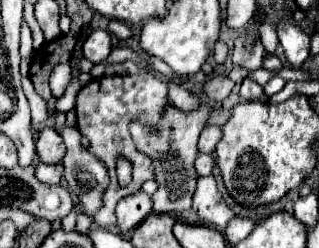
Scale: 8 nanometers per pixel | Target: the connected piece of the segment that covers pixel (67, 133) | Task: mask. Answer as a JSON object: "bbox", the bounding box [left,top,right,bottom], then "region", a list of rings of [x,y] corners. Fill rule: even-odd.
{"bbox":[61,126,109,217],"region":[[[63,126],[61,136],[67,146],[67,154],[63,158],[65,178],[69,182],[69,188],[83,204],[85,214],[93,217],[103,204],[103,194],[109,184],[107,170],[93,154],[81,146],[81,134],[77,126]]]}

